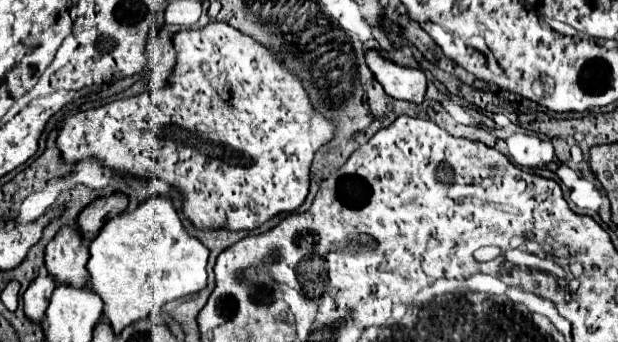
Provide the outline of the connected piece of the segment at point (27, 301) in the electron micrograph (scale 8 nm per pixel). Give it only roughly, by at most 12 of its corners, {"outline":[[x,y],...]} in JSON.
{"outline":[[42,270],[22,294],[24,312],[40,322],[54,286],[54,276]]}

